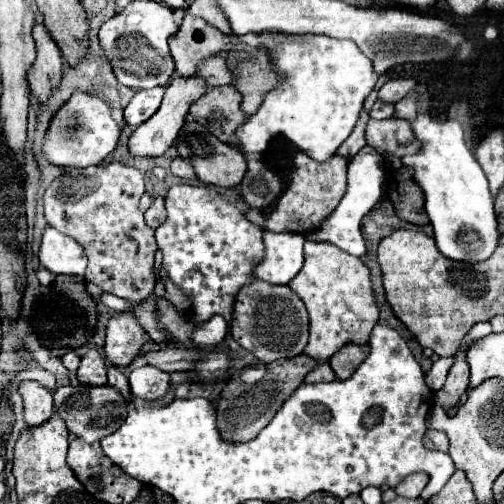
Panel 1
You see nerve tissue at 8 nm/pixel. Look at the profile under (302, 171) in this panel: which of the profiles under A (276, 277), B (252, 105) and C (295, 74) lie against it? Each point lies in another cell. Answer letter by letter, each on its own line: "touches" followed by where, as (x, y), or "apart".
A: touches (286, 232)
B: apart
C: touches (314, 158)

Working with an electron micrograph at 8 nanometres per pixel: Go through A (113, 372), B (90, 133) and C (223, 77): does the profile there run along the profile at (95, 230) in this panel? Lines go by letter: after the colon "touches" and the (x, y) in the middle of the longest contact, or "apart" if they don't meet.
A: apart
B: touches (85, 167)
C: apart

